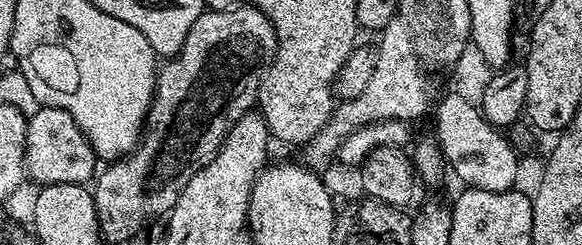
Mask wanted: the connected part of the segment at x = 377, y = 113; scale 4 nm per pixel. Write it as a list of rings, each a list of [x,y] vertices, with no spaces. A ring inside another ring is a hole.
[[[394,20],[380,31],[381,43],[376,43],[377,60],[375,62],[375,76],[371,76],[367,88],[359,92],[357,98],[342,101],[334,109],[333,117],[310,142],[304,143],[303,151],[313,162],[325,162],[338,153],[341,142],[351,136],[357,129],[370,125],[372,122],[403,121],[412,123],[412,118],[421,118],[434,105],[433,86],[425,75],[426,67],[422,59],[417,57],[413,49],[413,32],[408,21]]]

